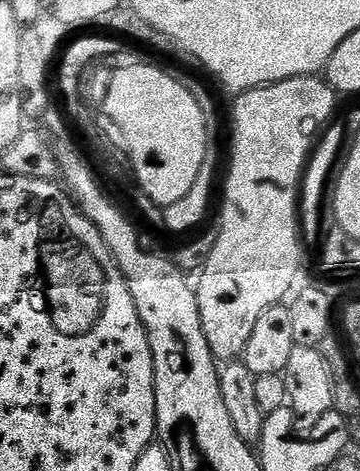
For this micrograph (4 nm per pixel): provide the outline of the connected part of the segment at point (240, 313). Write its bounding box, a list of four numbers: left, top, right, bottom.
[197,75,337,363]

